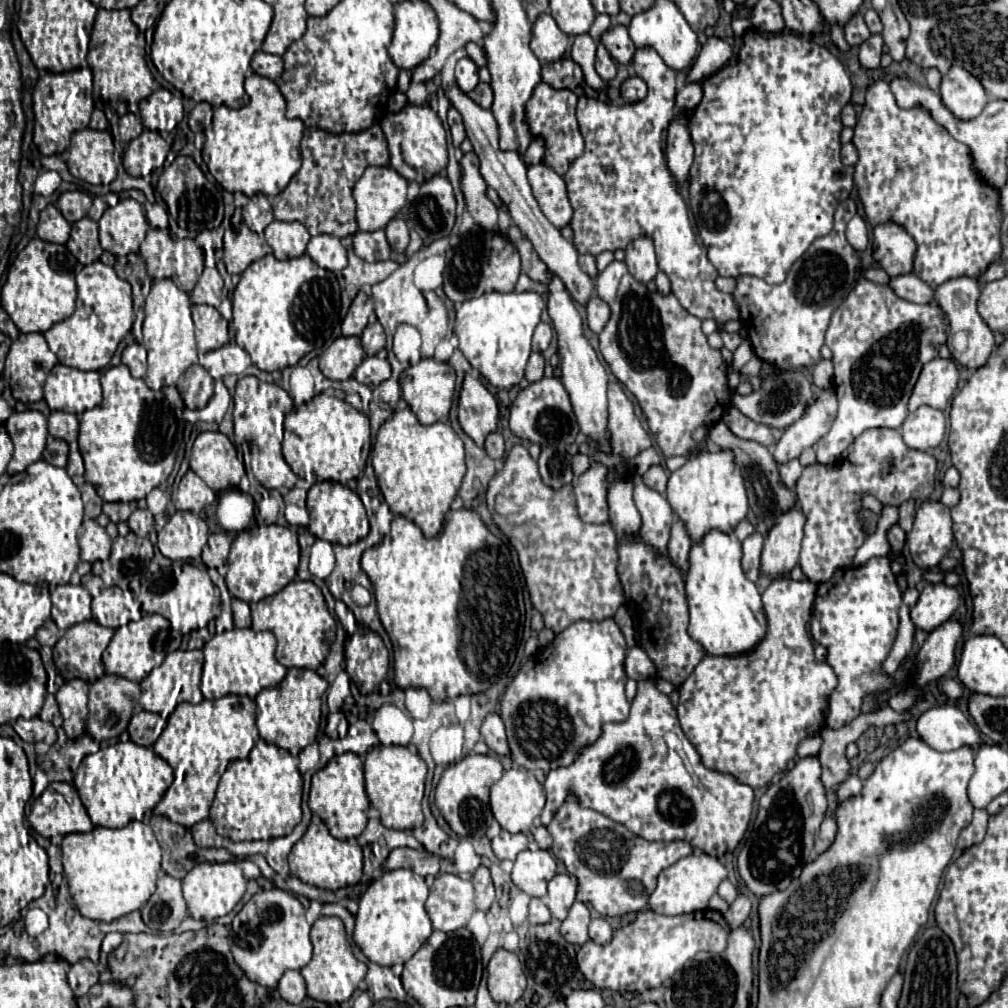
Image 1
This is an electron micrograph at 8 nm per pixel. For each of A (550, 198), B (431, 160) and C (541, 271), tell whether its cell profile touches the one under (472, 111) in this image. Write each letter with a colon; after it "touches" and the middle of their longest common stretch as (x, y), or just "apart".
A: touches (538, 202)
B: apart
C: touches (538, 254)

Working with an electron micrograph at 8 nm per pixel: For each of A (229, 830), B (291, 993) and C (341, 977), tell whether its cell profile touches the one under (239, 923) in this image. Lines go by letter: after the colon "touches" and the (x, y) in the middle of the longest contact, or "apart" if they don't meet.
A: apart
B: touches (282, 975)
C: touches (312, 948)

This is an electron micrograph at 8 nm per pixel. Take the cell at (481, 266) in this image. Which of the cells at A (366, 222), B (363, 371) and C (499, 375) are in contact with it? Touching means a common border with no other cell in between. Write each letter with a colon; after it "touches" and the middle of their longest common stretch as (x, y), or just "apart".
A: apart
B: apart
C: touches (483, 293)

